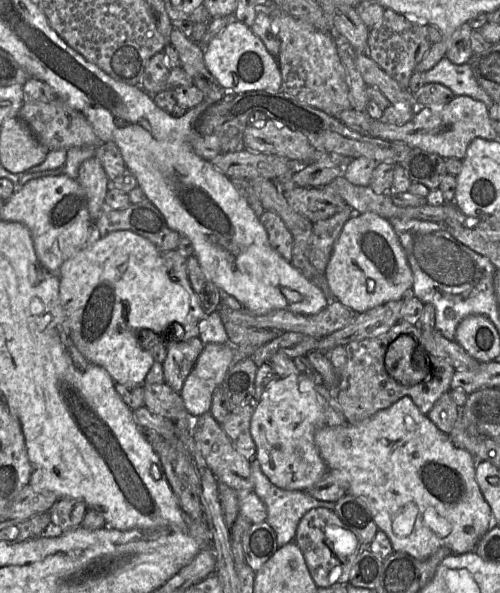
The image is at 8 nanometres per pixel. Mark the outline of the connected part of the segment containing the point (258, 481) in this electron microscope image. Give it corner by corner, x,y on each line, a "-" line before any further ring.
256,459
250,464
254,491
267,508
265,521
275,531
279,547
295,540
299,521
309,510
324,507
334,511
335,502
318,500
304,490
279,488
264,475

